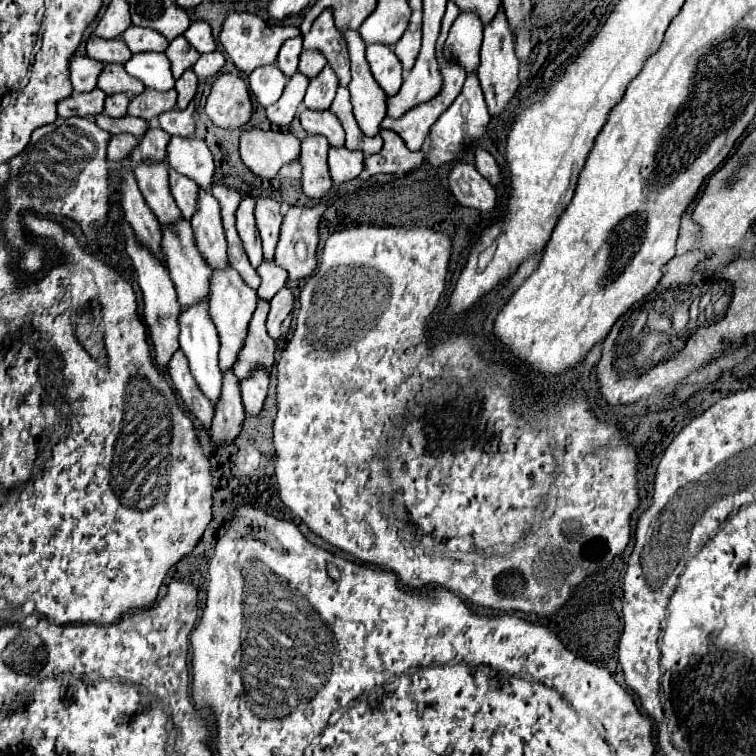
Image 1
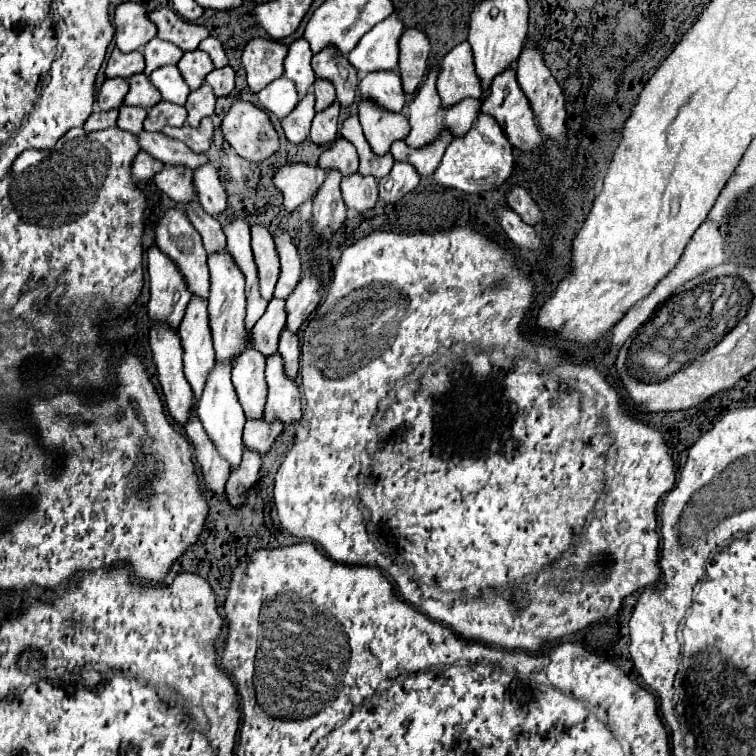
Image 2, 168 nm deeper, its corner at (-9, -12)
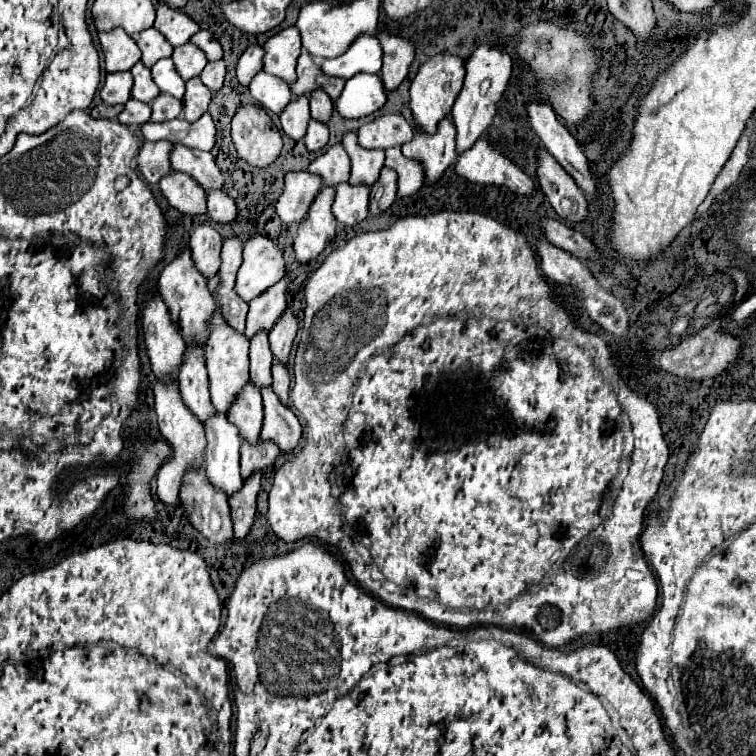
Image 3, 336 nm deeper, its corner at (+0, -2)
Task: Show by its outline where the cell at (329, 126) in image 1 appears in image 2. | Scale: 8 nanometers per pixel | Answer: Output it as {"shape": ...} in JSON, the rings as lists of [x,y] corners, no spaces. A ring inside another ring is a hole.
{"shape":[[[336,140],[334,144],[330,144],[320,160],[318,166],[324,170],[338,170],[342,176],[350,176],[358,172],[358,154],[356,148],[348,142],[348,140]]]}

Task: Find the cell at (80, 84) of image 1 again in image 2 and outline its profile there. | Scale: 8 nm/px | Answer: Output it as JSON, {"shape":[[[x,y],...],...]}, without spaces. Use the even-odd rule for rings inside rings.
{"shape":[[[108,78],[100,88],[100,94],[96,98],[96,106],[100,110],[120,108],[124,104],[126,94],[128,94],[128,82],[124,78]]]}

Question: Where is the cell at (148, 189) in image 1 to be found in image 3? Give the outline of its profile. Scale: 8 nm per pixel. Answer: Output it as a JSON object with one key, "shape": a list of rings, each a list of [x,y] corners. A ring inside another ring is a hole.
{"shape":[[[189,246],[181,248],[177,252],[175,260],[169,262],[163,268],[163,272],[159,276],[159,292],[161,292],[163,300],[169,306],[171,318],[179,324],[185,342],[197,340],[197,342],[205,344],[205,340],[207,340],[207,320],[211,318],[211,314],[215,310],[215,302],[213,302],[213,298],[211,298],[211,294],[207,290],[207,284],[205,284],[203,274],[197,270],[197,266],[195,266],[195,262],[191,258]]]}

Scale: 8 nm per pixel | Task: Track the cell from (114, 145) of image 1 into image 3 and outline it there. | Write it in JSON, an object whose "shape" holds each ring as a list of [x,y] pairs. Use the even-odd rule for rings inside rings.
{"shape":[[[159,140],[159,142],[145,142],[137,154],[137,168],[145,176],[147,182],[157,184],[163,174],[171,172],[169,164],[169,152],[171,152],[171,142]]]}

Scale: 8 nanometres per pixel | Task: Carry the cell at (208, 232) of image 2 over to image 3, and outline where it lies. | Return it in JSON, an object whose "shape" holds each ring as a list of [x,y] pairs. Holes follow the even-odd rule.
{"shape":[[[201,222],[193,226],[189,246],[191,246],[193,262],[205,278],[215,274],[221,266],[221,258],[219,258],[221,240],[223,240],[221,234],[209,222]]]}

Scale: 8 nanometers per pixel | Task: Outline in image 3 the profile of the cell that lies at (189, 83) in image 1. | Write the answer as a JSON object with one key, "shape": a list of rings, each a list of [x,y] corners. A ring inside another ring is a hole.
{"shape":[[[195,76],[187,80],[185,96],[181,102],[183,102],[183,118],[195,122],[197,118],[203,116],[203,112],[207,112],[207,106],[211,102],[211,90]]]}

